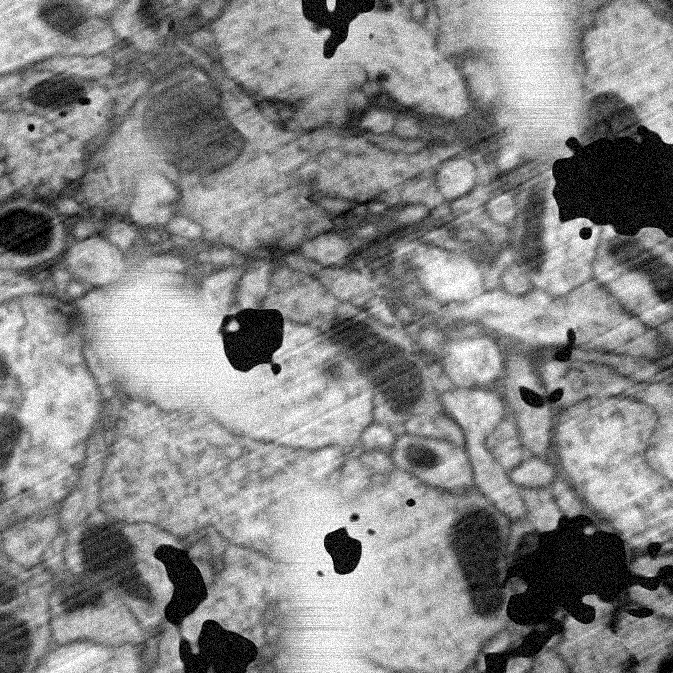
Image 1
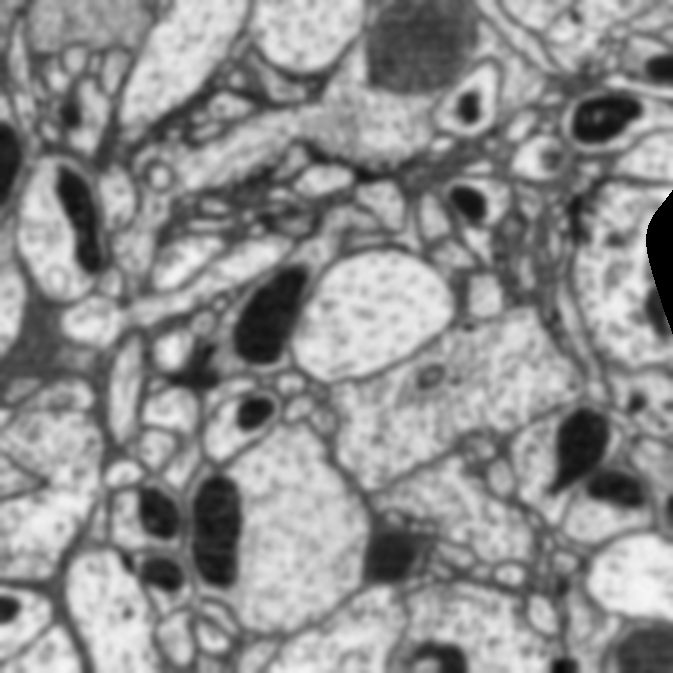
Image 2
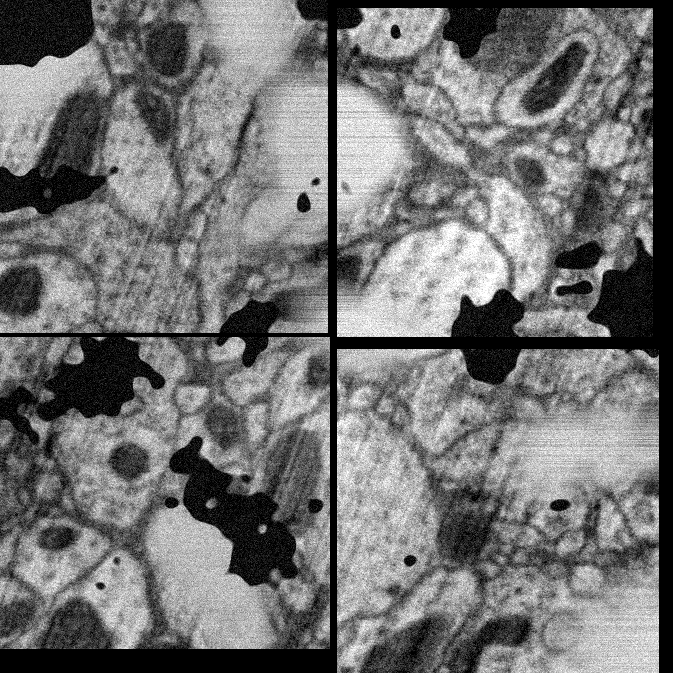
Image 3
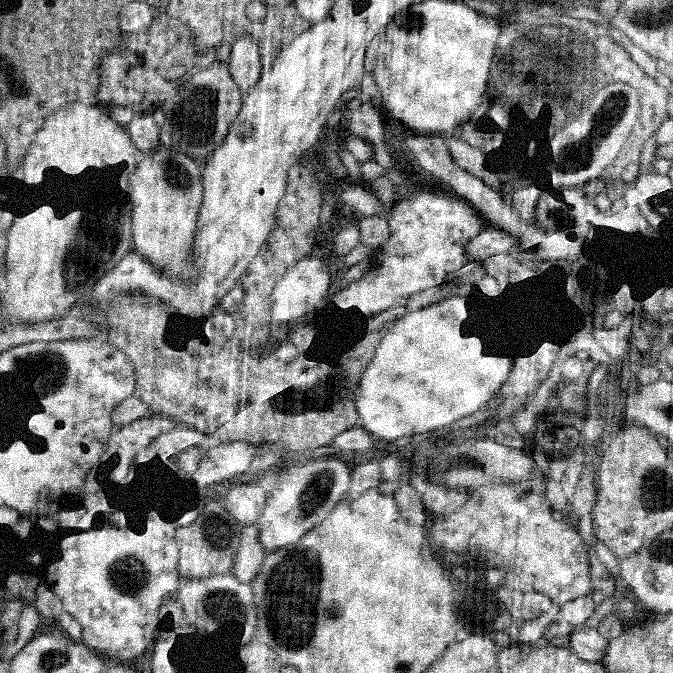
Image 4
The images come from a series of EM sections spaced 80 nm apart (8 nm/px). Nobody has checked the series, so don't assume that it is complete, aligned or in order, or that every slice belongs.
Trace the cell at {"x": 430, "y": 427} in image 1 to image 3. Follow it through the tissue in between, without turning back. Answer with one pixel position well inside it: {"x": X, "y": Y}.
{"x": 249, "y": 385}

